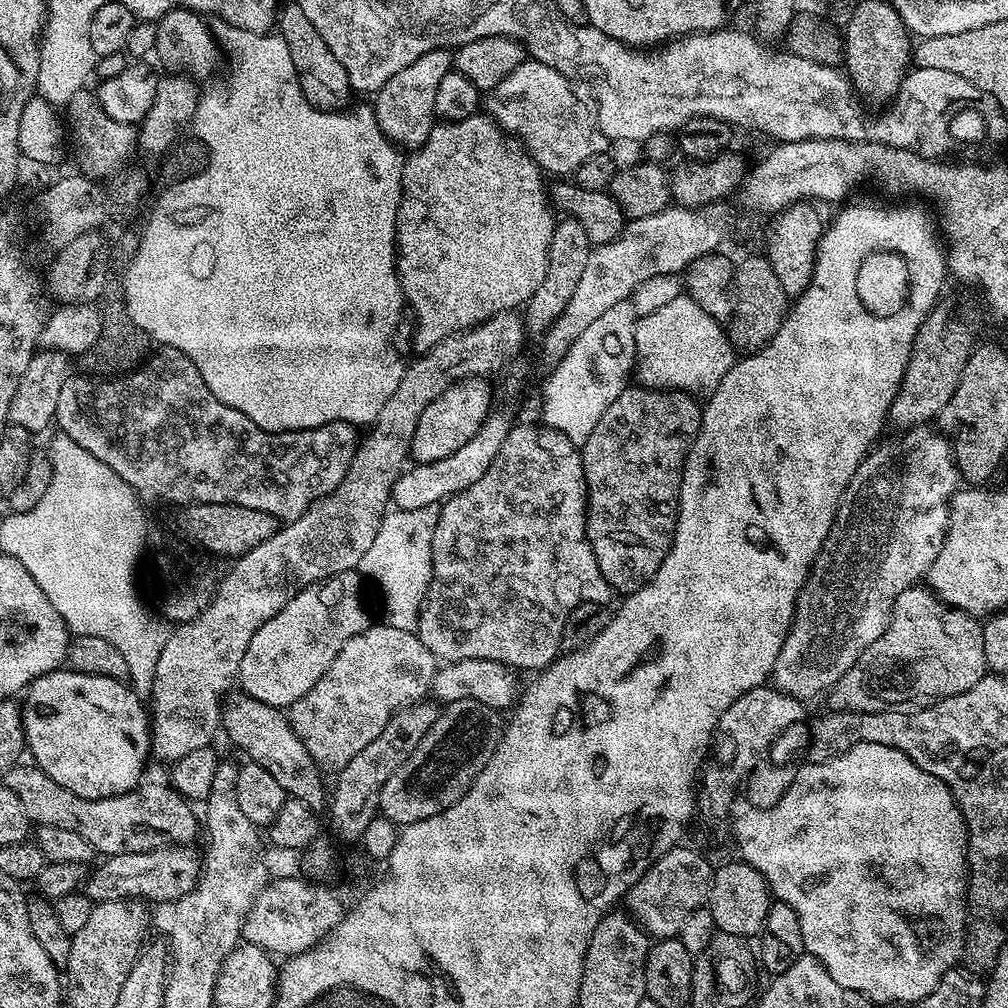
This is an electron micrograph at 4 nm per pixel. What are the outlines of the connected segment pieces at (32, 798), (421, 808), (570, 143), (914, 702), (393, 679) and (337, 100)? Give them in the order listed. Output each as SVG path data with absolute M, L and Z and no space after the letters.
M13 766L6 773L6 783L26 806L29 821L37 825L62 826L62 830L74 830L82 834L97 853L105 857L118 854L149 852L155 848L188 846L193 843L198 828L198 816L192 813L193 805L185 800L175 787L164 784L141 783L126 794L110 798L82 798L66 786L58 786L50 774L40 768Z
M459 700L441 711L438 722L426 730L422 742L406 758L406 762L382 786L380 812L398 826L434 818L442 810L454 806L490 762L504 733L506 723L501 709L491 708L482 702Z
M525 58L487 93L487 115L523 144L541 170L553 172L556 178L571 177L586 158L606 148L606 137L597 125L593 105L591 108L580 100L575 87L577 85L558 70Z
M913 586L902 590L902 594L898 594L898 602L894 602L892 621L886 626L882 638L870 645L860 655L858 662L854 662L854 666L850 666L850 670L838 678L826 699L837 712L887 712L924 708L954 694L962 694L988 672L986 650L982 650L983 633L984 629L977 617L963 612L961 608L951 608L931 588Z
M386 622L379 623L373 623L362 634L354 634L354 638L338 650L338 658L330 662L326 674L322 674L322 678L318 678L318 682L314 682L314 686L310 686L310 690L306 690L306 694L302 694L302 698L291 706L293 730L304 741L306 750L310 750L310 758L314 758L316 765L325 773L339 773L346 762L354 758L354 754L359 754L365 746L370 746L370 742L374 742L374 738L378 738L378 734L382 734L394 713L409 704L423 701L429 695L432 679L436 676L437 658L426 650L426 646L422 646L415 631L407 632Z
M288 2L285 8L283 5L279 9L278 35L284 39L286 46L290 46L290 58L294 58L294 70L300 79L302 94L306 94L306 98L315 108L336 110L349 103L348 96L353 95L350 78L346 78L338 58L330 54L326 42L322 42L318 30L314 30L310 18L302 14L302 10L295 2Z

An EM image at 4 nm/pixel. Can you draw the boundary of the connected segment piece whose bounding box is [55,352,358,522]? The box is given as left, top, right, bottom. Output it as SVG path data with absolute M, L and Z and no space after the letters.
M160 352L140 376L132 376L132 380L116 380L116 384L96 384L96 380L79 380L75 374L69 375L68 381L62 386L62 394L58 394L58 410L55 423L60 424L59 431L69 436L82 450L94 454L98 462L106 462L110 470L114 470L137 493L148 496L161 496L164 500L173 500L176 506L183 506L189 502L205 504L206 502L222 502L223 504L237 504L238 506L250 506L250 510L262 510L276 517L277 521L287 522L301 516L315 500L321 500L326 494L330 494L342 482L346 470L350 466L352 457L356 455L358 447L357 429L346 422L330 422L317 428L303 428L293 432L267 432L262 430L246 414L218 402L214 394L210 394L210 386L202 382L200 375L194 370L180 352Z

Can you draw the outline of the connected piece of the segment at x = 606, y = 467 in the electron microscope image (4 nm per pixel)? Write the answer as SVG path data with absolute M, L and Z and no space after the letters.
M629 386L618 394L609 405L606 406L606 414L598 418L598 426L590 430L590 438L586 438L580 448L580 457L584 467L584 477L588 487L588 541L594 550L594 558L598 562L598 570L606 578L606 582L612 587L613 593L627 594L637 592L662 566L666 554L672 545L674 530L676 529L676 514L680 510L680 479L684 473L684 457L688 455L690 441L698 434L700 429L700 414L702 404L693 393L682 392L678 388L649 388L647 386Z

